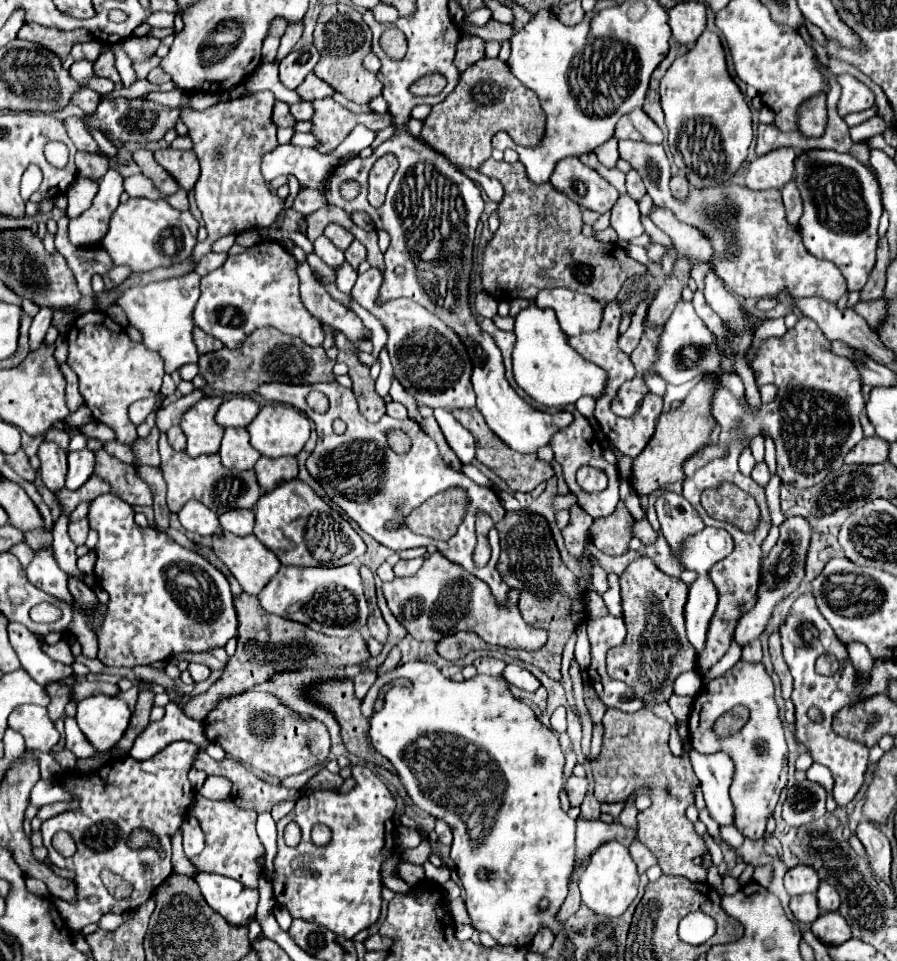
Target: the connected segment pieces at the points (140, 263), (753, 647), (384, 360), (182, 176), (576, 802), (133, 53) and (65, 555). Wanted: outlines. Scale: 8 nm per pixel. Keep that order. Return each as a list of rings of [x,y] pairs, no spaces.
[[[130,198],[126,204],[120,204],[110,220],[110,230],[102,240],[104,250],[112,256],[114,264],[126,264],[134,272],[148,272],[158,266],[172,266],[190,258],[196,236],[198,220],[190,210],[174,210],[166,200],[148,200],[148,198]]]
[[[754,640],[748,646],[744,646],[740,660],[744,660],[744,662],[762,662],[762,646],[760,646],[760,640]]]
[[[386,348],[380,352],[380,376],[376,380],[376,392],[380,396],[388,396],[388,390],[390,390],[390,384],[392,384],[392,364],[390,364],[390,358],[388,358],[388,352]]]
[[[160,148],[154,152],[154,158],[160,166],[164,166],[184,190],[192,190],[198,174],[200,174],[200,166],[196,160],[194,150],[174,150],[174,148]]]
[[[570,776],[570,778],[566,778],[564,790],[566,790],[566,794],[568,794],[570,806],[580,806],[582,800],[584,800],[584,796],[586,796],[586,790],[588,790],[588,780],[586,780],[586,778]]]
[[[130,36],[130,38],[122,40],[120,44],[128,52],[132,62],[144,62],[150,56],[154,56],[156,48],[160,46],[160,40],[158,38],[136,38],[136,36]]]
[[[60,514],[60,518],[56,520],[54,524],[54,552],[56,552],[56,560],[60,564],[60,568],[66,572],[66,574],[72,574],[72,576],[84,576],[78,568],[76,568],[76,544],[70,540],[68,536],[68,524],[70,524],[70,514]]]

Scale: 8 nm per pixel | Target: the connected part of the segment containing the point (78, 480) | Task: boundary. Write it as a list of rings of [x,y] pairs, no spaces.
[[[80,450],[80,452],[68,452],[68,478],[66,488],[78,490],[94,472],[94,452],[92,450]]]

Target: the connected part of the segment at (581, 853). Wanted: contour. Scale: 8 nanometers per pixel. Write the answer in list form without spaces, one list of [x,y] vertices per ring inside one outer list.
[[[578,820],[576,830],[576,866],[586,866],[590,854],[604,842],[620,840],[630,846],[636,840],[636,828],[624,828],[620,822],[600,822],[600,820]]]

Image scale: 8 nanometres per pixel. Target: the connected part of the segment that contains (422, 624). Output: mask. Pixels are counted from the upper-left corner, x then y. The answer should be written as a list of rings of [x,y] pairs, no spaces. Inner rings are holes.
[[[434,552],[414,576],[394,578],[392,582],[386,582],[382,586],[382,592],[396,620],[416,640],[438,642],[440,638],[444,638],[444,634],[450,636],[460,630],[472,630],[480,634],[480,638],[490,646],[528,650],[528,652],[540,650],[548,640],[546,630],[534,628],[524,622],[518,610],[519,590],[511,589],[508,592],[508,608],[504,608],[492,596],[488,584],[484,584],[482,580],[460,568],[460,564],[452,564],[440,552]]]

